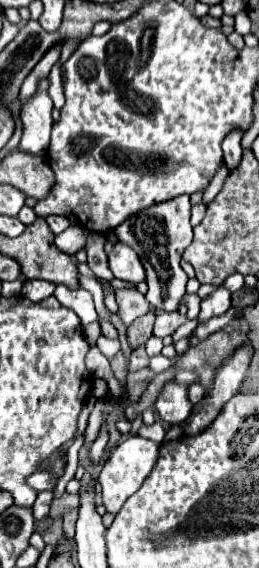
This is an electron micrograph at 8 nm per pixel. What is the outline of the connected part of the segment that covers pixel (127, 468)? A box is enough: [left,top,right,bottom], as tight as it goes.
[98,436,161,514]

